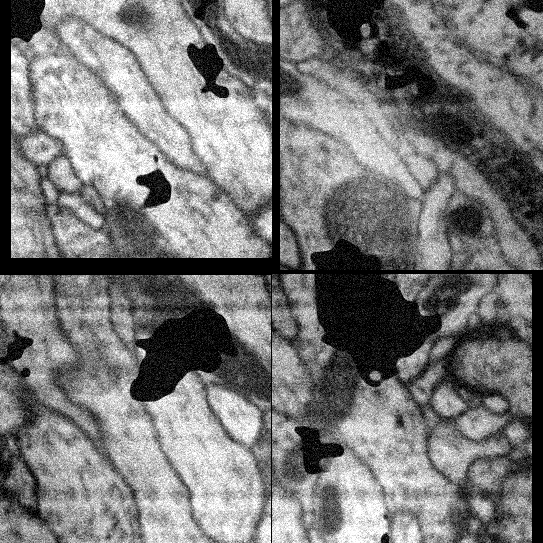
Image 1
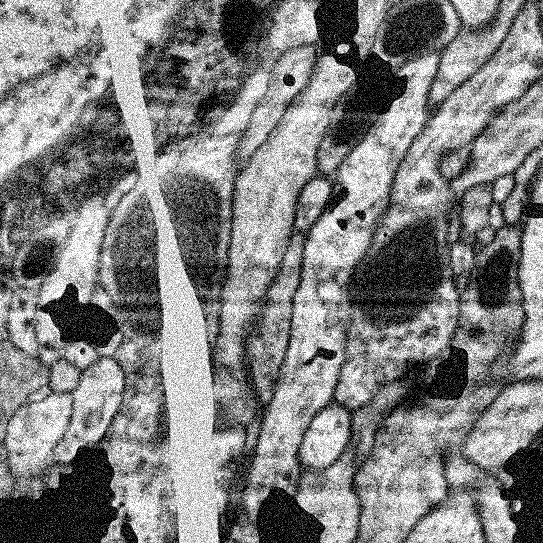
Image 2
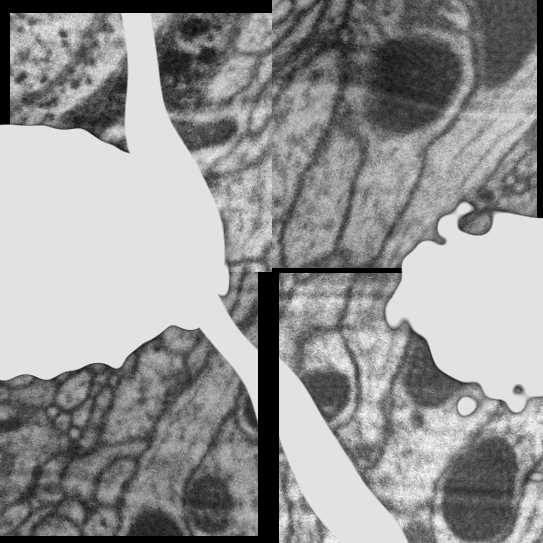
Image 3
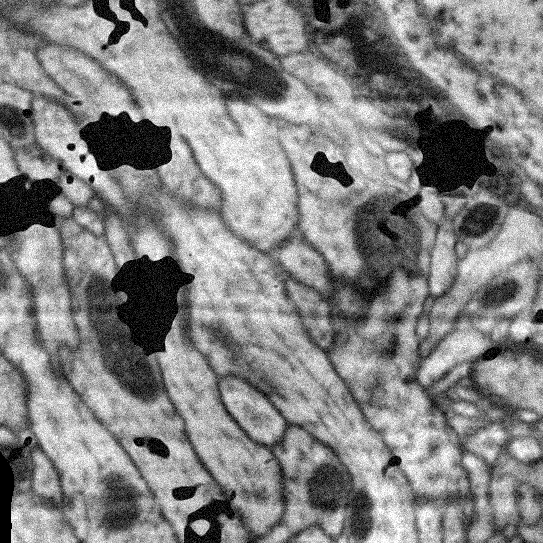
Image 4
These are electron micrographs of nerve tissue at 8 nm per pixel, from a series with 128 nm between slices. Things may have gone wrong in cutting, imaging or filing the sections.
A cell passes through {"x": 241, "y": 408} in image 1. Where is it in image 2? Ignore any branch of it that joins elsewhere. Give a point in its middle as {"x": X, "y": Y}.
{"x": 329, "y": 429}

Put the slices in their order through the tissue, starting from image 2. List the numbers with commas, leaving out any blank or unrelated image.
2, 1, 4, 3

